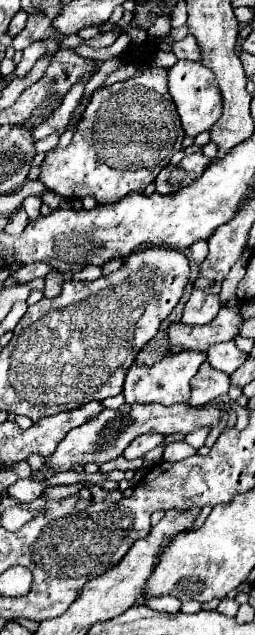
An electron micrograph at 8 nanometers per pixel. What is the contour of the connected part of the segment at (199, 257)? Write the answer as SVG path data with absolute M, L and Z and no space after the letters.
M199 240L189 248L191 257L200 265L208 254L208 244L206 240Z

